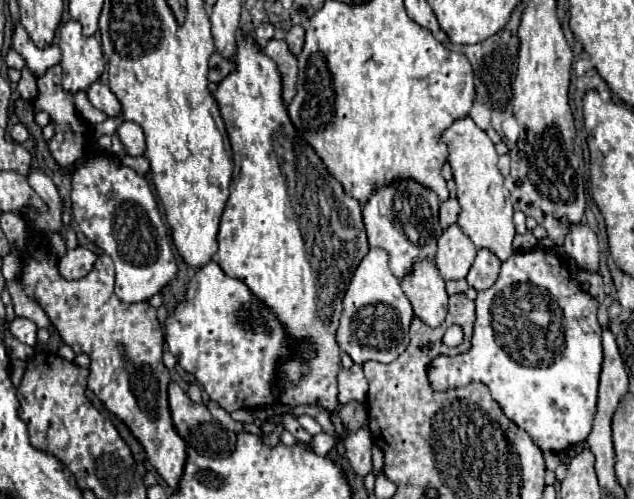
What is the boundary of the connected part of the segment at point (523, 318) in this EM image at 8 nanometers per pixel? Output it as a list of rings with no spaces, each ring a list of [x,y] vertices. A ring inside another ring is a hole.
[[[528,250],[528,252],[514,252],[510,256],[510,260],[502,262],[498,280],[494,282],[492,288],[478,292],[476,298],[476,324],[474,324],[474,336],[472,336],[472,348],[466,354],[458,354],[452,358],[446,356],[436,356],[430,362],[430,368],[426,370],[430,386],[436,392],[444,392],[450,388],[460,388],[466,386],[468,382],[482,382],[488,386],[490,394],[494,396],[494,400],[500,404],[502,412],[514,422],[518,424],[522,430],[526,430],[530,434],[530,438],[534,440],[534,444],[540,450],[552,450],[552,452],[562,452],[568,446],[576,446],[580,442],[584,442],[592,430],[592,420],[594,420],[594,412],[596,412],[596,400],[598,400],[598,378],[600,378],[600,370],[602,370],[602,326],[598,324],[598,300],[590,294],[586,294],[576,280],[570,278],[568,270],[562,266],[562,262],[558,260],[556,254],[546,252],[546,250]]]

